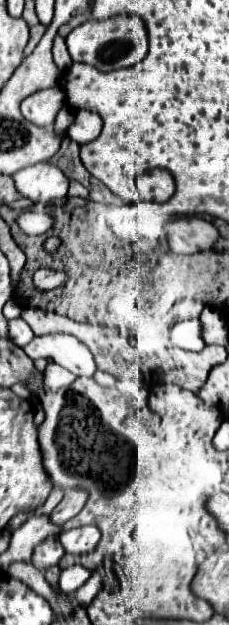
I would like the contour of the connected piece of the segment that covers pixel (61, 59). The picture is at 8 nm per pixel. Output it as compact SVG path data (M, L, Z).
M59 34L53 38L53 60L55 60L55 64L57 64L57 68L61 72L65 72L65 68L69 68L71 62L73 62L71 56L69 56L69 52L67 52L65 38L61 38Z

